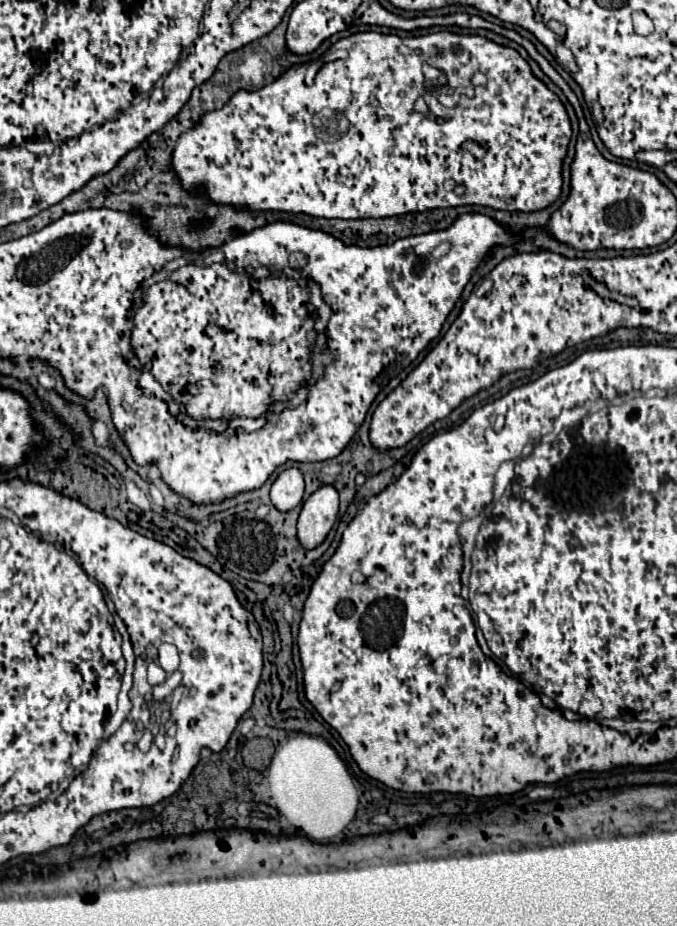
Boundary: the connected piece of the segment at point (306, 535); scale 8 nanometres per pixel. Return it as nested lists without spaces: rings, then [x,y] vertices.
[[[323,484],[303,502],[297,522],[299,542],[305,548],[319,546],[325,540],[327,532],[331,530],[337,512],[339,512],[339,494],[331,484]]]

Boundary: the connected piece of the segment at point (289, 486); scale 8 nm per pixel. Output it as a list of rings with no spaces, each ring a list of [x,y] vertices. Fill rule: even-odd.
[[[285,468],[271,486],[271,502],[277,510],[287,512],[303,498],[303,474],[297,468]]]

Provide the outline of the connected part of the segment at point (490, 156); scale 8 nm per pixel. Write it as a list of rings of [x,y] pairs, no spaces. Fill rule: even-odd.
[[[449,30],[415,38],[359,32],[335,42],[327,53],[310,62],[308,67],[307,64],[293,64],[275,82],[261,90],[237,90],[223,108],[205,112],[189,132],[177,138],[171,170],[187,192],[201,190],[211,204],[245,208],[251,212],[303,212],[309,216],[343,220],[391,218],[407,212],[463,204],[507,212],[537,212],[545,210],[561,196],[561,172],[569,142],[571,122],[565,106],[555,92],[533,76],[529,64],[517,50],[495,44],[479,34],[453,34]],[[401,46],[413,48],[417,58],[425,54],[427,58],[441,60],[441,70],[447,76],[457,76],[457,86],[469,86],[471,74],[481,70],[487,76],[487,94],[469,98],[467,104],[459,104],[451,110],[425,98],[430,111],[415,112],[413,106],[421,94],[421,84],[405,78],[407,60]],[[337,116],[347,120],[345,130],[333,126]],[[437,116],[451,116],[451,122],[439,124]],[[319,132],[327,132],[329,136],[325,138]],[[455,182],[465,186],[465,194],[455,194]]]

